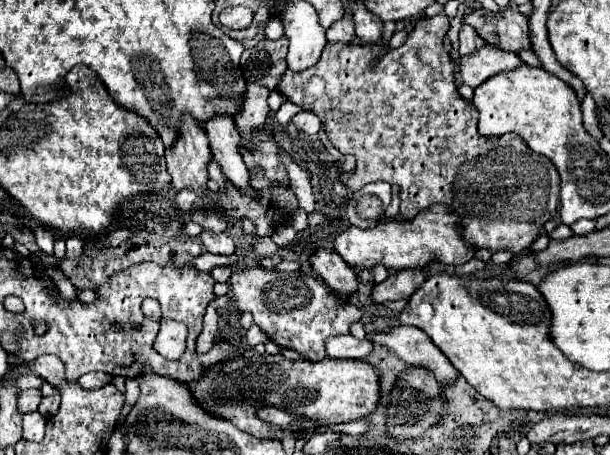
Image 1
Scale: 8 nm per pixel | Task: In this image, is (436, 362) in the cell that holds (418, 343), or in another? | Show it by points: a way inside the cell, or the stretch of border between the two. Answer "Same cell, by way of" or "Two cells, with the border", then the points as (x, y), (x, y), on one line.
Same cell, by way of (429, 352)

